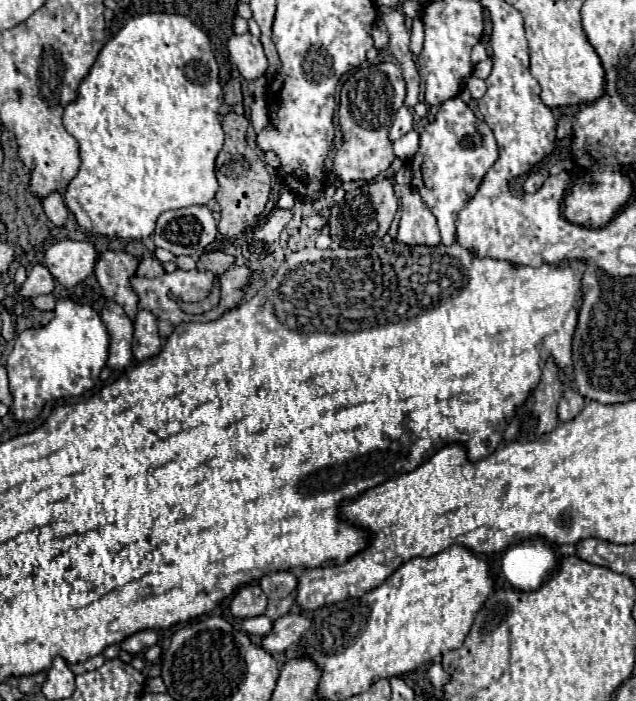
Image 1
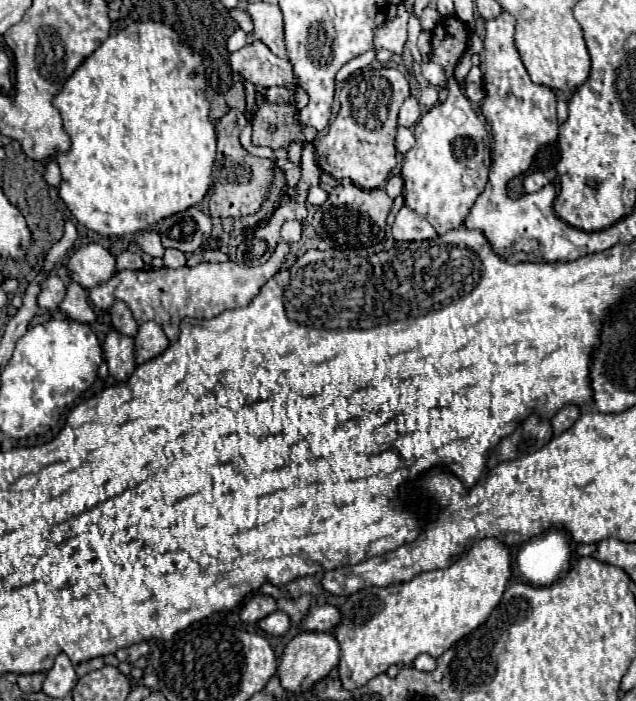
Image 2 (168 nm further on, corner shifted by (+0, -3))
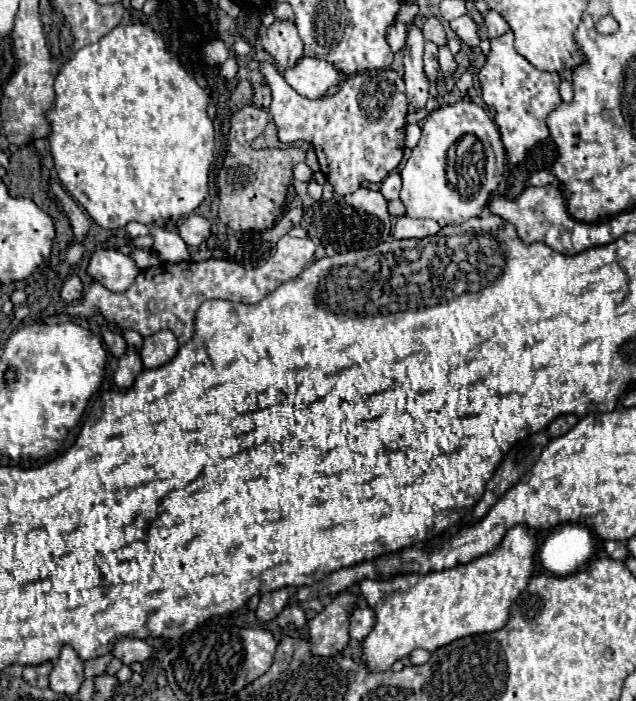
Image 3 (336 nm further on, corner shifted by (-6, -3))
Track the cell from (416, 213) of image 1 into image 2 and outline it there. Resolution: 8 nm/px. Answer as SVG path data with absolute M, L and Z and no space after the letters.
M410 207L400 209L392 225L392 233L396 241L424 241L424 239L434 239L438 235L434 227Z

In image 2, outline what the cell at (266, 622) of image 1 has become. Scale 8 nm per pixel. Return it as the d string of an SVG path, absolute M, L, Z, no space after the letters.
M274 611L268 617L264 617L262 621L258 621L258 629L262 629L264 633L270 633L270 635L282 635L288 631L288 627L290 627L290 619L282 611Z

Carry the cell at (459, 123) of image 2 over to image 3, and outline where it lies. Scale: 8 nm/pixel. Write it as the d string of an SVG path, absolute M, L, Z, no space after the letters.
M458 101L432 111L424 119L422 139L400 171L400 199L406 207L406 217L428 217L442 227L478 217L500 183L490 133L496 133L496 123L486 109L470 101Z

